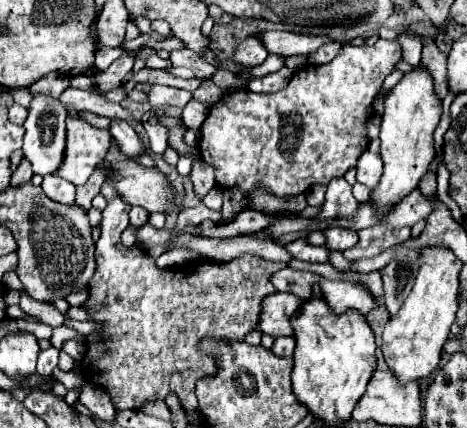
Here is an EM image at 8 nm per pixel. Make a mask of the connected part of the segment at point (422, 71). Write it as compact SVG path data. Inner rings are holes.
M416 66L408 72L400 84L396 84L384 102L382 114L382 128L380 128L380 156L384 160L384 174L380 184L370 192L372 204L376 204L376 212L384 212L384 208L392 208L398 204L412 188L418 188L420 178L428 172L430 162L436 156L434 150L434 128L440 122L442 104L440 98L434 94L432 76L424 66Z

